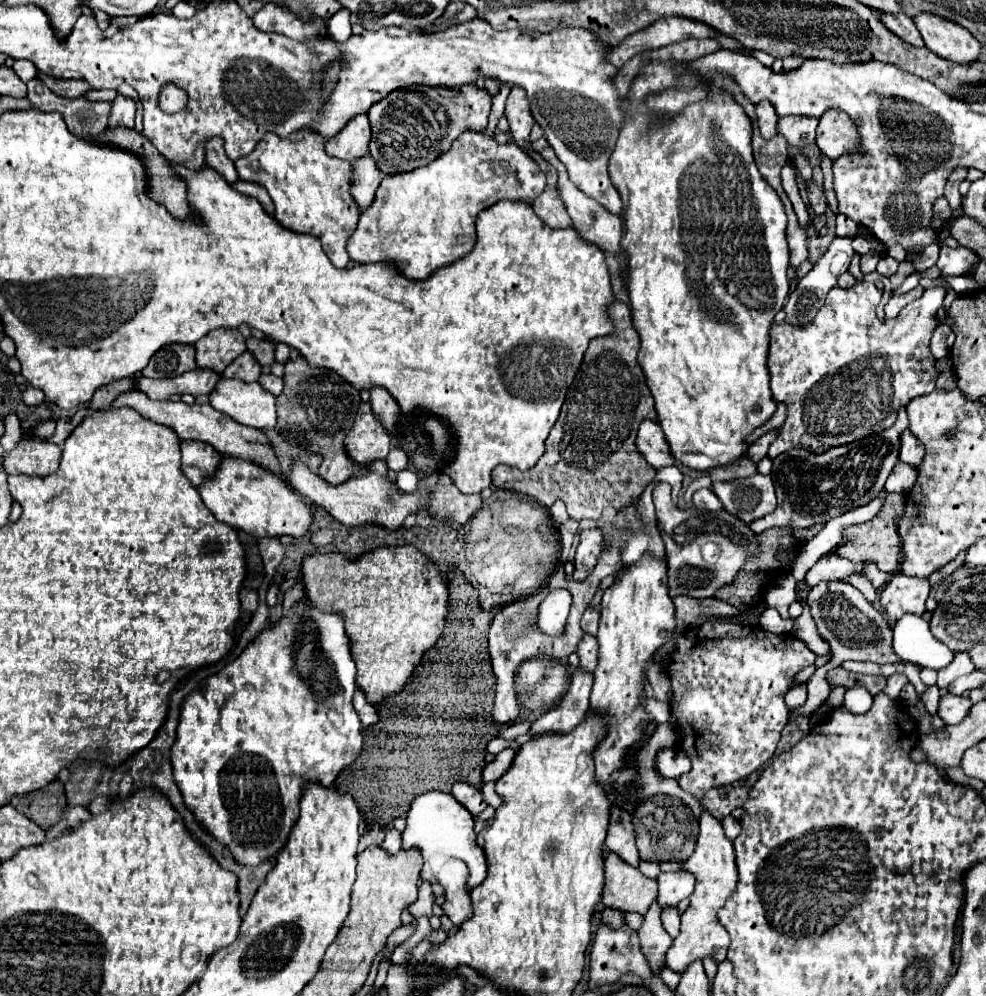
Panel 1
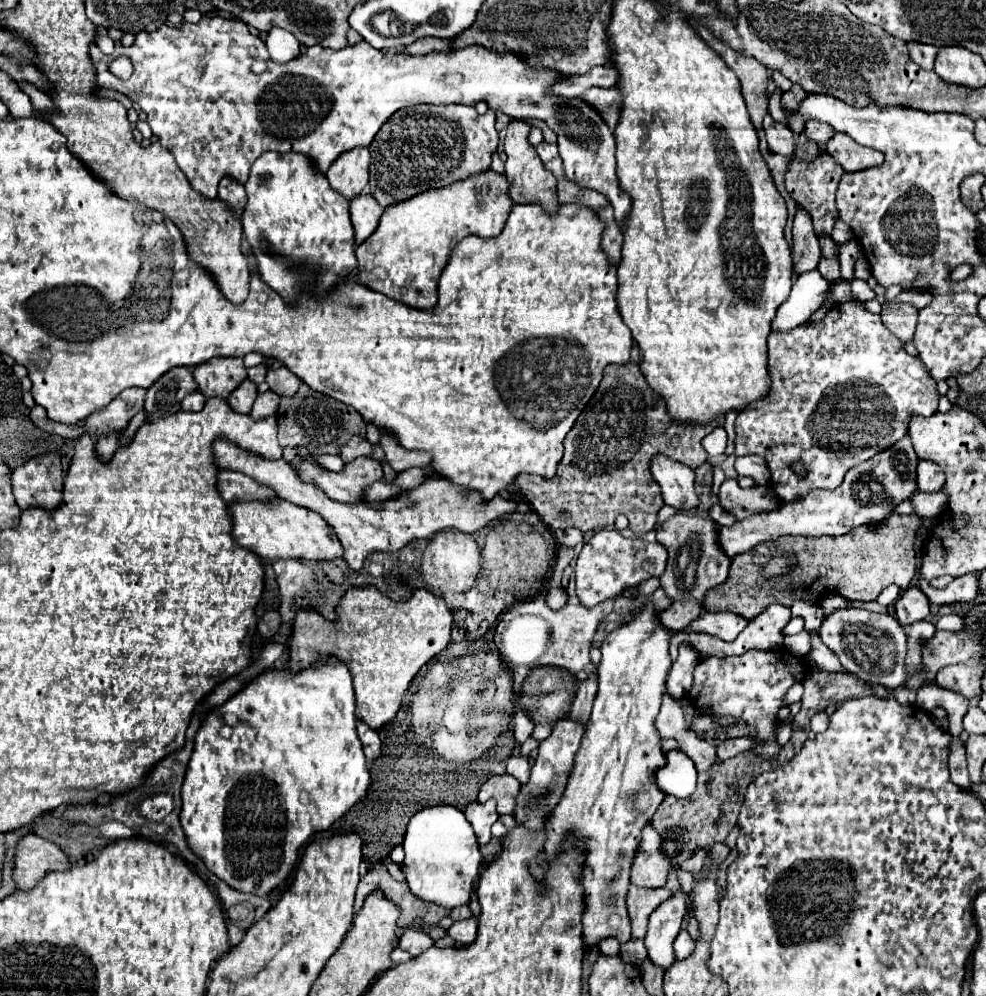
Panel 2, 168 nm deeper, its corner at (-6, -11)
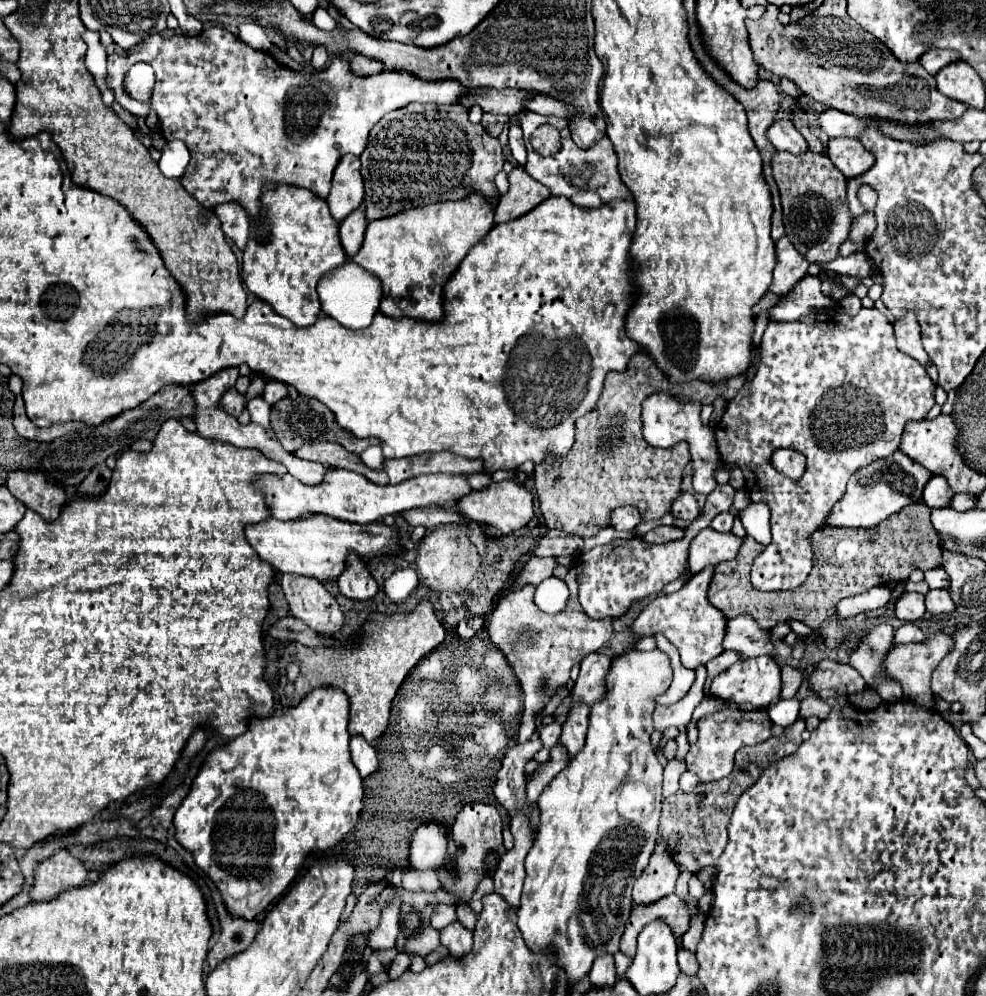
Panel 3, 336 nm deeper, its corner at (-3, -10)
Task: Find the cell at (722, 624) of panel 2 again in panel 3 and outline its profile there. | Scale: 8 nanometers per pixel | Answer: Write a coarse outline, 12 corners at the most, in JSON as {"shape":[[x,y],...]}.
{"shape":[[749,616],[727,622],[723,640],[741,660],[771,656],[795,666],[793,648]]}

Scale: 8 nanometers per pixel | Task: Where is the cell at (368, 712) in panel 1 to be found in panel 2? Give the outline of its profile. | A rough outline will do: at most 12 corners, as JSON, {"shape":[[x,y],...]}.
{"shape":[[358,721],[358,737],[370,761],[380,755],[378,733]]}

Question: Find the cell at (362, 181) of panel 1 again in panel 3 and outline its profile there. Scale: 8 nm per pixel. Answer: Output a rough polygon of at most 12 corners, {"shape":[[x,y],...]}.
{"shape":[[357,208],[341,222],[341,246],[349,258],[363,244],[367,218]]}

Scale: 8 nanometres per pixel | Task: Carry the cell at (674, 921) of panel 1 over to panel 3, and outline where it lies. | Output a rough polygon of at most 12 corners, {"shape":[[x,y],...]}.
{"shape":[[679,950],[679,968],[689,976],[699,970],[695,954]]}

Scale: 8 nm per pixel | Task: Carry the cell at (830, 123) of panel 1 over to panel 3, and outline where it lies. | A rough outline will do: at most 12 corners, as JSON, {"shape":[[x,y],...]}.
{"shape":[[831,138],[827,156],[845,178],[875,164],[857,138]]}

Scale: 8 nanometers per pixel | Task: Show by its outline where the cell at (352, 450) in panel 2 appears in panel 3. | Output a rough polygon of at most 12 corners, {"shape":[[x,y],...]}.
{"shape":[[333,442],[303,444],[297,458],[329,468],[363,474],[375,484],[387,484],[381,470],[367,468],[359,456]]}

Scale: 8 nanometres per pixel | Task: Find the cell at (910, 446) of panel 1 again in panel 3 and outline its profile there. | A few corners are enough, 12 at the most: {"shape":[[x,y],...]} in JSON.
{"shape":[[933,476],[923,492],[929,508],[949,506],[953,490]]}

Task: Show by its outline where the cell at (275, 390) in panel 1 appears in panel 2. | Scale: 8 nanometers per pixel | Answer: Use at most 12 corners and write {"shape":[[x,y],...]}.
{"shape":[[274,391],[260,393],[252,417],[276,415],[280,397]]}

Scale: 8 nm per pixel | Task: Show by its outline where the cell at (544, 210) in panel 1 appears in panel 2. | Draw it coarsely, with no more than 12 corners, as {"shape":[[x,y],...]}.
{"shape":[[532,125],[506,129],[506,177],[514,203],[558,213],[556,177],[530,145]]}

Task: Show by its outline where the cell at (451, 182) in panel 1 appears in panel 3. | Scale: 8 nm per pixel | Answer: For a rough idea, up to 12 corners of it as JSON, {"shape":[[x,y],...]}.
{"shape":[[483,196],[369,222],[353,262],[381,312],[441,320],[443,286],[493,228]]}

